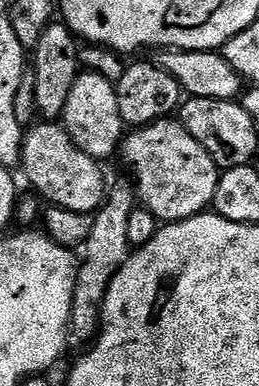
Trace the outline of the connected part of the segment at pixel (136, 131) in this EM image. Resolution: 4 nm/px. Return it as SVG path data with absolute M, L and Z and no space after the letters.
M163 120L131 129L122 139L120 158L134 173L132 182L141 205L148 207L159 223L183 222L211 209L220 177L218 165L192 140L181 121Z

